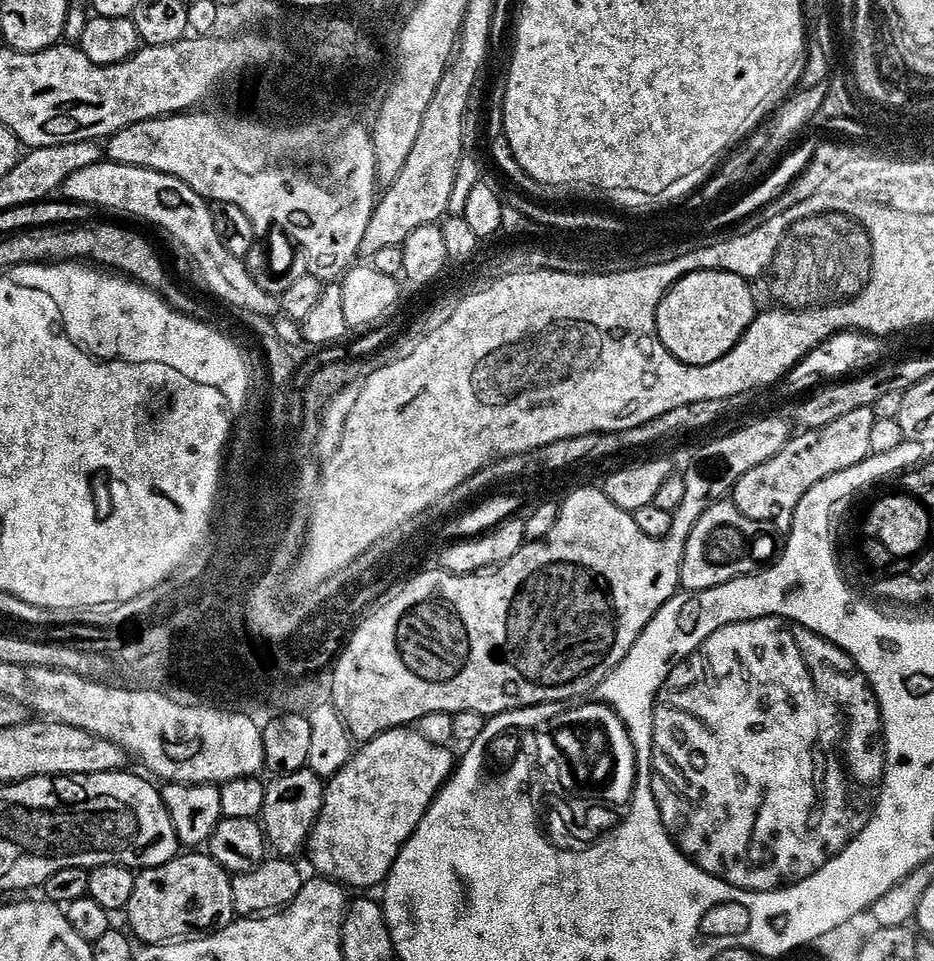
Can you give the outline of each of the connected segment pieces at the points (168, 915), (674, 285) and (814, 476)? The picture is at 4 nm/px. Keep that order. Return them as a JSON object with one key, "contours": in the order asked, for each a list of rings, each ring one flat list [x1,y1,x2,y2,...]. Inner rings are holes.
{"contours":[[[200,854,178,855,162,866,143,869,137,875,126,917,131,935,141,945,166,944,207,936,220,932,237,919,232,876,218,866,211,856,196,855]],[[700,266,680,274,668,284,664,304,660,308,662,360,672,360,684,368,702,370,724,362,732,356,750,330,762,320,762,306,756,292,756,282,748,286,742,274,718,266]],[[875,407,853,410,851,414,845,414,842,418,844,419,844,424,840,424,844,426,842,452,826,454,822,450,814,452,812,448,814,442,820,442,824,444,824,450,840,450,836,448,836,444,834,448,830,448,832,446,830,438,836,438,834,434,838,434,838,428,831,428,834,422,818,430,801,431,793,435,786,447,778,454,774,454,774,458,770,458,770,462,762,462,762,466,754,466,750,474,742,474,742,478,730,493,731,503,736,504,738,510,746,514,746,518,754,518,754,522,766,522,777,528,781,534,787,533,792,527,796,508,800,506,802,498,810,494,812,487,818,486,822,478,830,478,830,474,838,474,840,464,844,464,844,470,850,470,850,466,858,466,858,462,872,455,870,434,874,430,874,422,877,419]]]}

